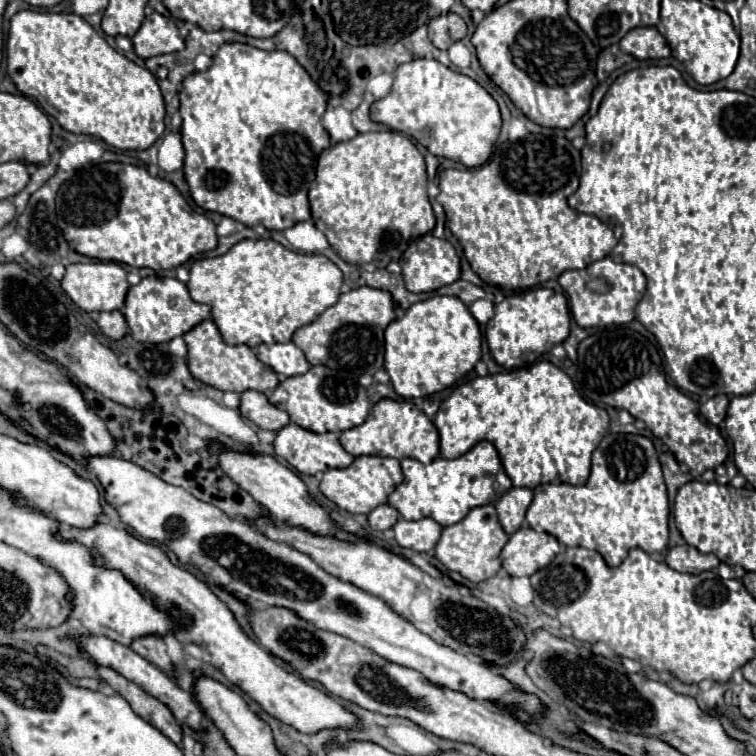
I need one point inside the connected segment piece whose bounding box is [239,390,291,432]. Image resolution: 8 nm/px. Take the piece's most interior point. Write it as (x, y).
(254, 406)

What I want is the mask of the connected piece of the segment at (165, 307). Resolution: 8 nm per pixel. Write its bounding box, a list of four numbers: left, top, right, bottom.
[123,276,211,344]

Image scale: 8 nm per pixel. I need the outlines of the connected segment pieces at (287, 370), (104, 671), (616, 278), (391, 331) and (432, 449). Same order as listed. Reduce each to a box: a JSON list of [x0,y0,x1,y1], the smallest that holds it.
[[255,342,311,376],[97,668,183,744],[559,256,643,328],[385,296,481,398],[339,400,439,464]]

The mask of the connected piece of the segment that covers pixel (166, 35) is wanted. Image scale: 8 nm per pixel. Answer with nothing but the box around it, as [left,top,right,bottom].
[133,12,185,58]

